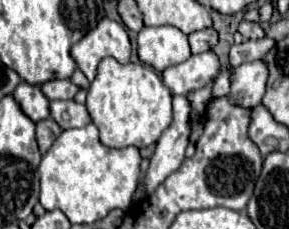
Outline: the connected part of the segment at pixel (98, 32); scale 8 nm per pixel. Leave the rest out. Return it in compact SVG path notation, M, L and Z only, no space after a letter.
M103 18L93 30L89 30L77 44L71 46L69 54L87 80L93 80L97 74L97 64L105 56L113 56L117 62L127 64L131 42L127 30L119 22Z

